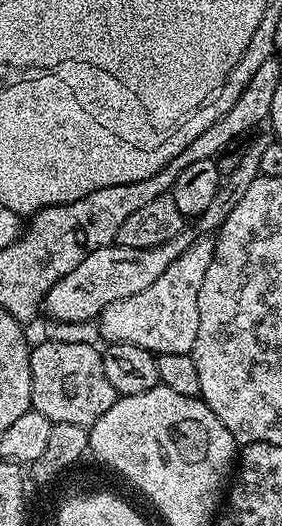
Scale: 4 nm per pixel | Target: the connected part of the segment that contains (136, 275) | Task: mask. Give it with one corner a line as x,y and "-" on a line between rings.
189,230
181,231
175,238
163,242
163,246
154,248
122,248
110,246
95,250
95,254
87,254
71,274
67,274
45,295
43,305
44,315
49,315
50,321
59,323
83,323
96,321
101,311
111,302
119,302
119,298
131,298
131,294
139,294
139,290
147,290
160,278
167,266
175,262
181,254
186,252
194,242
194,233

